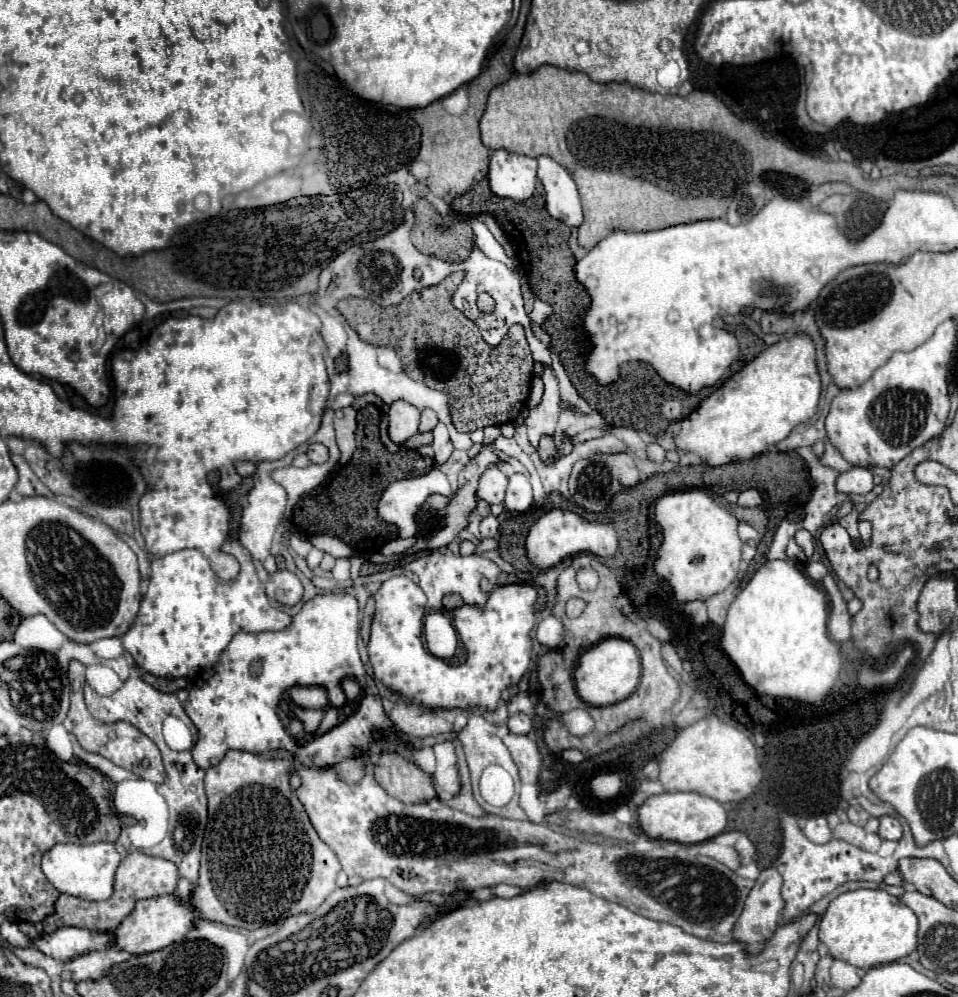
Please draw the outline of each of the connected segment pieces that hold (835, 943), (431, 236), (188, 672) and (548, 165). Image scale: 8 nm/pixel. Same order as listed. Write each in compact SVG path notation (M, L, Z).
M856 889L842 893L830 901L820 919L820 941L826 945L828 953L834 959L864 969L910 955L918 945L916 935L916 915L904 903L900 903L898 897L892 897L882 889Z
M420 199L414 205L414 211L416 211L418 223L412 231L412 241L414 241L416 249L420 249L420 253L442 259L442 261L464 261L464 259L468 259L468 253L472 253L472 245L474 245L474 231L468 223L460 221L460 217L458 217L458 223L452 223L448 217L442 217L436 211L436 207L426 199Z
M228 539L222 551L240 563L238 577L226 583L216 577L210 561L198 549L182 549L152 559L150 585L142 599L140 613L128 633L122 635L124 649L140 669L166 679L192 679L196 673L220 661L220 653L224 653L234 633L280 631L292 623L290 613L270 603L250 553L236 539Z
M538 157L538 179L546 191L546 209L568 227L582 225L582 207L572 175L550 157Z

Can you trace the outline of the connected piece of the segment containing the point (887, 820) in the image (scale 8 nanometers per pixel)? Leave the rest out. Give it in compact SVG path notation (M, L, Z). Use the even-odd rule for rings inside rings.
M880 817L880 829L878 829L878 835L882 839L894 839L898 841L902 837L902 825L896 817Z

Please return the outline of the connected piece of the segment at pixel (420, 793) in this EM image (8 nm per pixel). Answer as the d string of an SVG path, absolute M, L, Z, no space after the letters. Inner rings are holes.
M394 751L380 753L374 765L374 779L388 795L404 803L420 803L436 797L432 777L416 763Z

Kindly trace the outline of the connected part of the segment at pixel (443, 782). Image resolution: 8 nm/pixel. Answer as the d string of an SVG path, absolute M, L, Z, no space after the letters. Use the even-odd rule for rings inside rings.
M450 741L436 743L434 753L438 759L434 781L438 787L442 787L446 793L454 795L460 789L458 781L458 771L456 771L456 755L454 755L454 745Z

